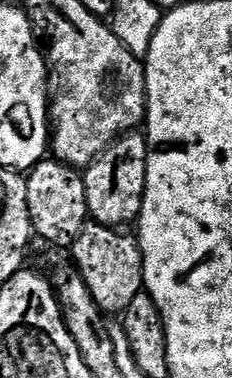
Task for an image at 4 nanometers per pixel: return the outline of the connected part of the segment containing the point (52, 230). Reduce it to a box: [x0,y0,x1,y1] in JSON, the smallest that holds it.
[25,157,89,248]

